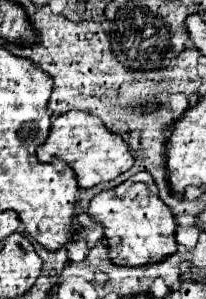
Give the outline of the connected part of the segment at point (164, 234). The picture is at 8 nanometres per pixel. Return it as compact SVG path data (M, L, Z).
M132 184L122 198L114 198L114 192L110 190L100 192L92 198L88 216L102 224L104 238L108 240L110 260L118 266L154 264L176 252L178 244L174 240L174 214L146 184Z

